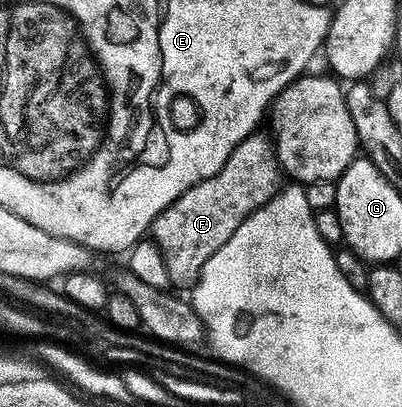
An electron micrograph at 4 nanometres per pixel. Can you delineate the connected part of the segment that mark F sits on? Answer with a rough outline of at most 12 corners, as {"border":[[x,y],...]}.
{"border":[[255,133],[154,219],[174,235],[172,283],[279,191],[274,145]]}

